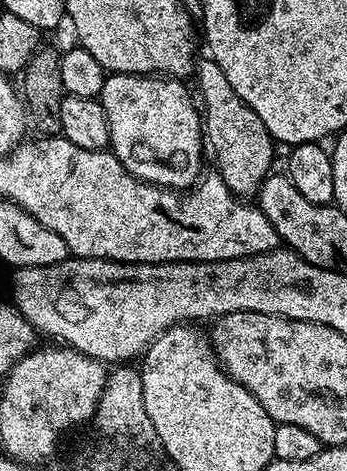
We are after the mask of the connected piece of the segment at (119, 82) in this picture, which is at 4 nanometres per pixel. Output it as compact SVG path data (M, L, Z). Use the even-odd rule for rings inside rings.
M109 73L102 84L98 99L106 114L110 152L122 164L122 168L138 180L149 182L151 186L165 186L167 190L181 192L196 185L205 169L204 154L206 155L202 114L194 98L192 103L184 85L181 79L171 76Z

